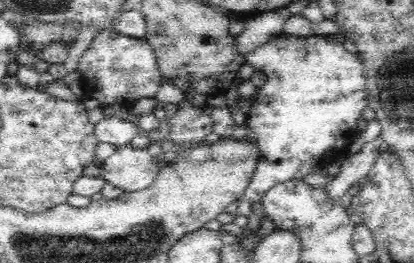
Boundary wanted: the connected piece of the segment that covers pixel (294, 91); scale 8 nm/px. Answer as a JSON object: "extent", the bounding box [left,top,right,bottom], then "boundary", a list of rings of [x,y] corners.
{"extent":[244,33,368,206],"boundary":[[[281,33],[249,53],[245,61],[251,63],[255,70],[265,73],[267,78],[255,95],[246,121],[250,129],[247,138],[253,140],[261,150],[261,159],[244,194],[245,201],[255,206],[263,205],[267,191],[271,191],[275,185],[322,173],[329,161],[343,156],[345,146],[358,134],[356,126],[361,111],[368,107],[365,103],[366,75],[364,65],[355,52],[347,52],[341,42],[333,42],[329,36],[322,35],[301,37]]]}

